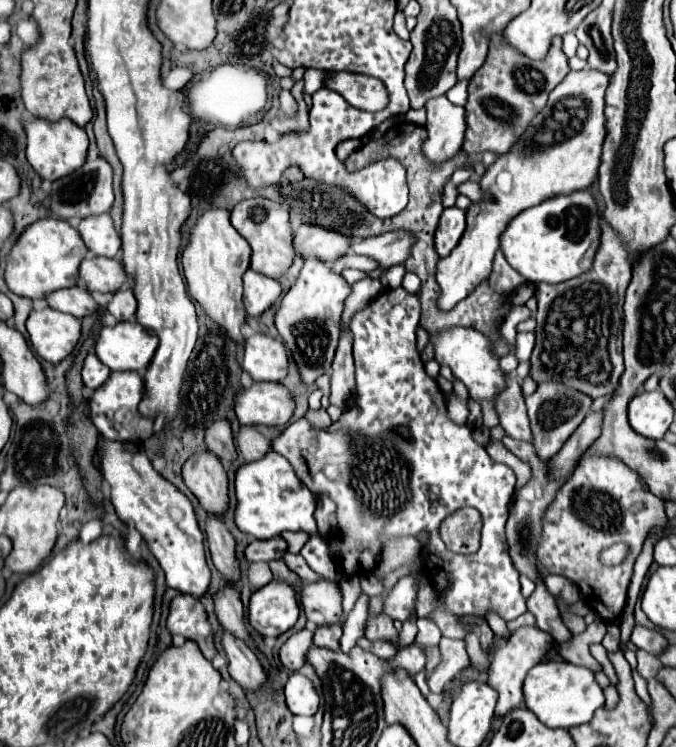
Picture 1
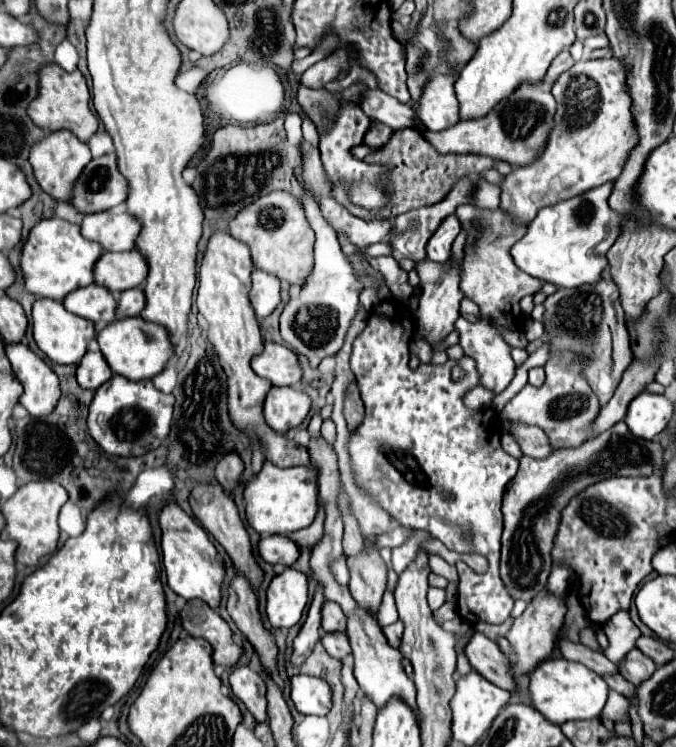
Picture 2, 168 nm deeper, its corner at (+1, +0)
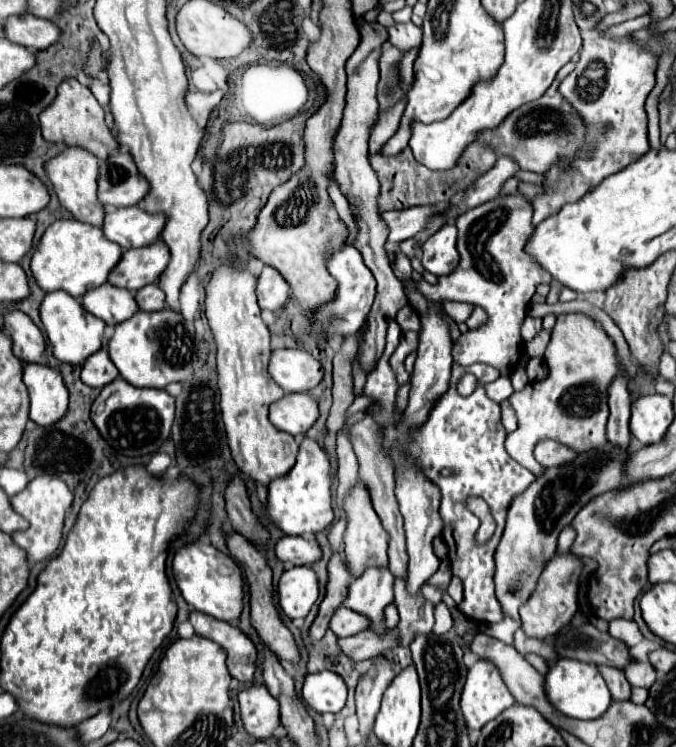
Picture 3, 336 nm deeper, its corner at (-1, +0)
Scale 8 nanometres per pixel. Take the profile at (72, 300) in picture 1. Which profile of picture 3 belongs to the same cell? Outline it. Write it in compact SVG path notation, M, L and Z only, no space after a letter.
M107 282L89 290L81 298L81 304L85 306L85 310L89 310L97 318L101 318L107 326L117 326L119 322L131 318L133 312L137 310L133 292L111 286Z

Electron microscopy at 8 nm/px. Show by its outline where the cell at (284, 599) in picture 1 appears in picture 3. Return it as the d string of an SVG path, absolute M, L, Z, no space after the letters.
M309 566L285 570L279 578L277 594L279 608L287 618L305 618L319 598L319 582L315 572Z

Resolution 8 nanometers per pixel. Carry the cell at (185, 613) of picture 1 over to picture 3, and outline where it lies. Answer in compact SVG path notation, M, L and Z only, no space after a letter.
M197 610L191 612L189 622L195 628L195 634L205 636L217 642L227 652L227 670L233 678L241 682L251 682L257 668L257 650L253 642L233 624L217 618L209 618L209 614L201 614Z

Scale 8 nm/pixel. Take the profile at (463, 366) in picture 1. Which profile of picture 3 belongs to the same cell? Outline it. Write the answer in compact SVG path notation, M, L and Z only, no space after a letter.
M511 194L511 196L503 196L503 198L493 198L481 206L477 206L475 210L467 210L465 214L457 216L457 230L459 230L459 238L457 238L457 250L459 250L459 264L453 270L453 274L441 276L439 282L433 286L425 280L415 282L415 288L428 299L428 301L444 301L452 300L458 302L467 302L477 306L483 306L487 312L487 322L475 330L469 330L461 336L461 340L455 344L455 360L459 360L463 366L469 366L473 362L483 362L489 364L493 368L497 368L501 372L501 376L509 376L513 372L513 368L517 366L521 354L525 352L525 344L521 338L521 322L527 316L527 304L531 300L531 296L535 294L537 284L549 284L551 276L539 268L537 262L533 262L523 246L527 242L527 238L533 232L533 224L531 224L531 216L533 216L533 208L531 204L521 196L521 194Z

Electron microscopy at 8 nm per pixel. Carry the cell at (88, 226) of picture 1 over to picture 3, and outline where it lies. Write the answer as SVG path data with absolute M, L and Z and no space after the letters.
M139 204L113 210L103 207L103 234L123 250L151 244L155 238L159 238L165 224L161 214L147 214L139 208Z

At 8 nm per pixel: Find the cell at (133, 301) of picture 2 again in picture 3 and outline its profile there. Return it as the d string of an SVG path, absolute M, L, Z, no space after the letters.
M149 284L149 286L143 286L141 290L137 290L135 300L137 300L139 310L145 310L145 312L165 308L165 294L157 284Z

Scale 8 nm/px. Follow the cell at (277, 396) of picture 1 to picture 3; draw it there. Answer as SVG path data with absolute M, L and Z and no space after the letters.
M307 392L285 394L281 400L269 406L269 420L273 422L273 426L291 436L305 434L317 420L317 416L317 402Z

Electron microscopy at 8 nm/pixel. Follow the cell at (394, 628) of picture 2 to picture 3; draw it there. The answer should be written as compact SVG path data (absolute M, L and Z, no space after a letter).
M395 578L394 603L399 610L399 646L409 646L415 634L427 634L433 628L433 604L423 596L411 596L406 590L404 580Z

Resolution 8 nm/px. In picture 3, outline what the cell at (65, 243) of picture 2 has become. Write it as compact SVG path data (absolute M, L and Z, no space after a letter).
M55 220L41 236L33 256L31 272L43 292L65 290L73 298L81 298L87 290L107 282L107 274L121 258L121 248L105 240L101 228L81 224L79 220Z

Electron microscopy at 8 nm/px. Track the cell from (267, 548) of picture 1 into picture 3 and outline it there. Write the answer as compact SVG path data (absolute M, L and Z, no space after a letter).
M283 536L275 544L275 556L281 562L293 562L293 566L307 566L321 558L319 544L301 536Z

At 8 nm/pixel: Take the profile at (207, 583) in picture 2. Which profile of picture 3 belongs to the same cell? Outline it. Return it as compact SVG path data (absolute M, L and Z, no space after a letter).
M201 540L189 542L179 550L175 550L173 578L187 604L191 604L195 610L227 622L239 618L243 608L243 578L239 566L229 554L223 554L211 544L205 544Z

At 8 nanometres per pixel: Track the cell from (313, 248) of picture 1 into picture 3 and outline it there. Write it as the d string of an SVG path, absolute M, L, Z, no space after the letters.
M415 206L407 210L395 210L395 212L383 212L381 218L389 228L387 240L391 244L399 244L407 238L415 238L419 232L425 230L429 218L439 212L439 206Z

